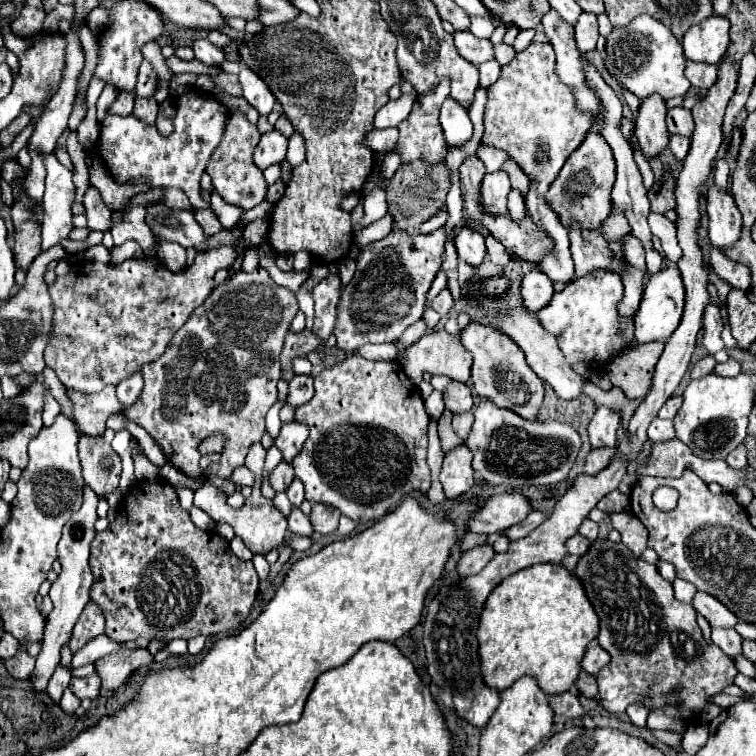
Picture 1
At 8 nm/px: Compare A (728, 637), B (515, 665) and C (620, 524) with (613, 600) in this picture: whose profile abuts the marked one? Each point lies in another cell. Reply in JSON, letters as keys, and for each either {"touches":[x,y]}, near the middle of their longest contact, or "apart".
{"A":{"touches":[722,650]},"B":{"touches":[589,602]},"C":{"touches":[629,549]}}

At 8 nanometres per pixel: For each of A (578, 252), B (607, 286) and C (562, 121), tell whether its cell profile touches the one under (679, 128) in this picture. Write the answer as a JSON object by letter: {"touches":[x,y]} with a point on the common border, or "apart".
{"A":"apart","B":"apart","C":"apart"}

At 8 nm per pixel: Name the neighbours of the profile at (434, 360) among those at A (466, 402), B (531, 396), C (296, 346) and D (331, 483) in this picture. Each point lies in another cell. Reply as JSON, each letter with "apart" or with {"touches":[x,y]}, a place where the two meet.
{"A":{"touches":[461,382]},"B":{"touches":[471,357]},"C":"apart","D":{"touches":[408,376]}}

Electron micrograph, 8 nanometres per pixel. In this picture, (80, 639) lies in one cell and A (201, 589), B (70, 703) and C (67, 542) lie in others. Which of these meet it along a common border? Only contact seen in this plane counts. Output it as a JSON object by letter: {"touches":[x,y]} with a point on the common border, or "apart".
{"A":{"touches":[102,613]},"B":"apart","C":{"touches":[76,620]}}

